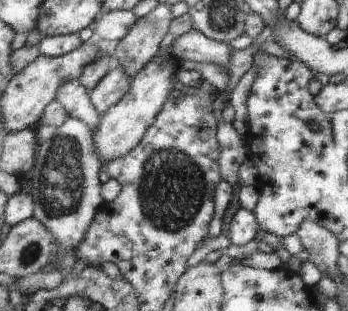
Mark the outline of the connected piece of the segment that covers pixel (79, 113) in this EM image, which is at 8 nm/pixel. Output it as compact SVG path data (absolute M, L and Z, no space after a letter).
M80 80L63 83L60 91L60 100L68 109L70 115L81 118L94 131L101 127L104 114L101 113L93 101L92 91L90 91Z

